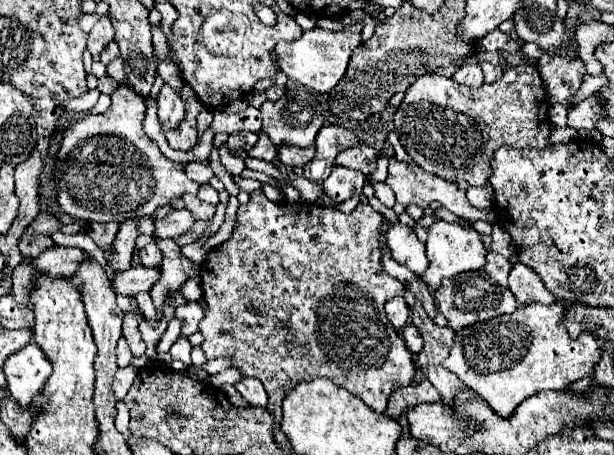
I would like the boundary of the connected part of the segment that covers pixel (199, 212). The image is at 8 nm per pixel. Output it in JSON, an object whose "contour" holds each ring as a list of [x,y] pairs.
{"contour":[[[185,194],[183,200],[185,200],[185,208],[193,214],[195,220],[211,220],[213,218],[215,214],[215,206],[213,204],[201,202],[197,196],[189,196],[189,194]]]}

